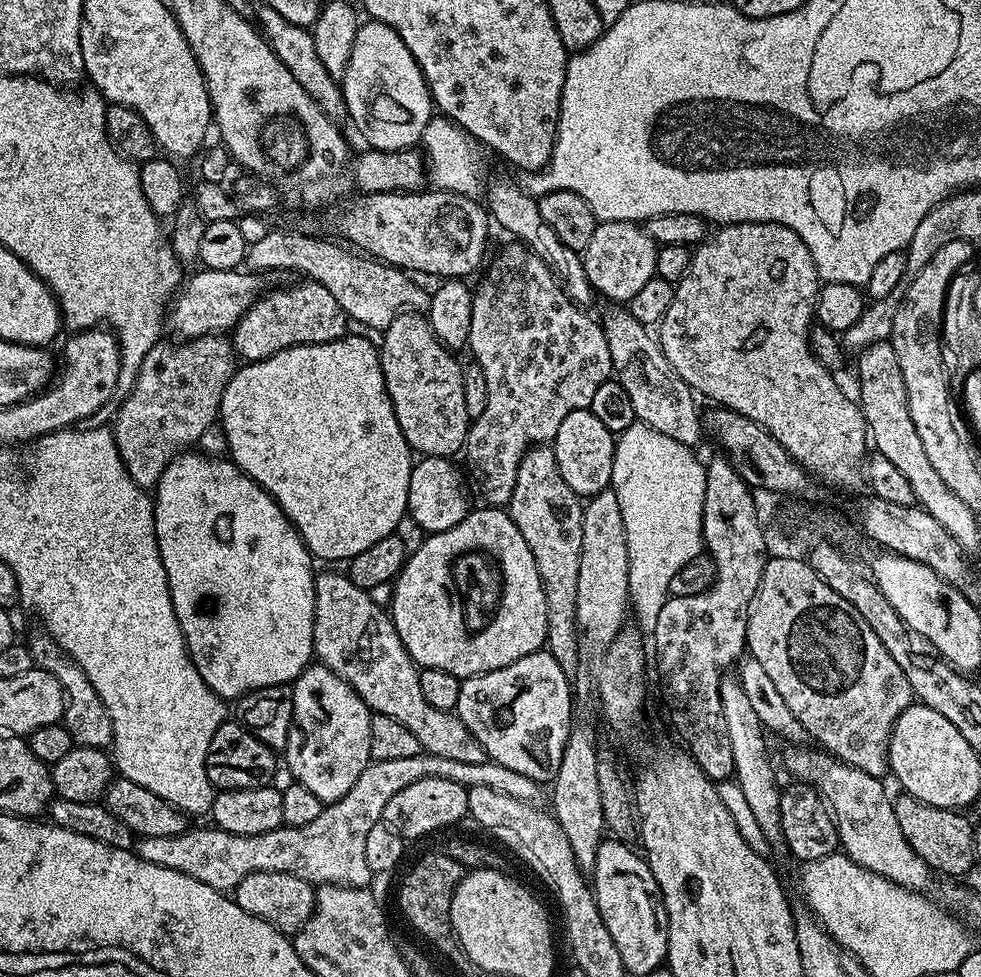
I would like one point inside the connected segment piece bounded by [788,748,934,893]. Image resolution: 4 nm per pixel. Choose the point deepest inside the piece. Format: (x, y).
(869, 835)

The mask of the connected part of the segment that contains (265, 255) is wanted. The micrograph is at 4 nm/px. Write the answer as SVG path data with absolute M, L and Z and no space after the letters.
M269 229L261 241L249 245L245 269L251 272L290 270L326 287L349 318L384 331L402 312L427 313L431 293L416 284L403 269L358 253L337 241L302 232Z

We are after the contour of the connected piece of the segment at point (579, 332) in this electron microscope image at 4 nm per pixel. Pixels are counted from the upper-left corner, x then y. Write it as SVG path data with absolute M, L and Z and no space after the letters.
M548 265L544 267L544 280L536 280L536 288L544 288L544 296L520 292L516 304L512 304L512 312L500 308L500 304L492 304L496 296L473 293L477 300L484 300L484 308L471 306L468 348L473 361L484 372L488 400L482 416L469 425L462 450L476 486L485 498L483 501L493 507L507 505L513 496L518 466L528 449L555 441L558 427L566 415L578 409L589 409L598 386L613 373L610 348L601 323L564 294Z

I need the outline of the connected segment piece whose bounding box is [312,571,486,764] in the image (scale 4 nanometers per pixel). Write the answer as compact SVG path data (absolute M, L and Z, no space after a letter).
M343 571L340 572L320 572L316 577L316 609L314 610L314 634L312 635L312 651L315 659L326 665L330 670L334 670L334 674L338 674L338 678L342 678L351 688L359 694L366 702L366 706L371 708L375 714L386 714L386 718L394 718L394 722L402 722L402 726L406 726L406 730L410 730L410 734L414 734L414 738L418 738L421 749L430 754L434 754L438 758L450 758L453 762L474 762L475 764L485 763L486 757L482 746L472 735L470 730L466 730L466 726L460 721L460 717L455 711L447 712L446 710L438 710L434 706L430 706L430 702L426 702L426 698L422 695L422 686L420 685L420 673L418 665L410 658L410 654L402 646L402 638L398 638L398 630L394 626L391 615L381 605L372 601L371 595L365 589L354 586L354 582L350 582L350 578Z

